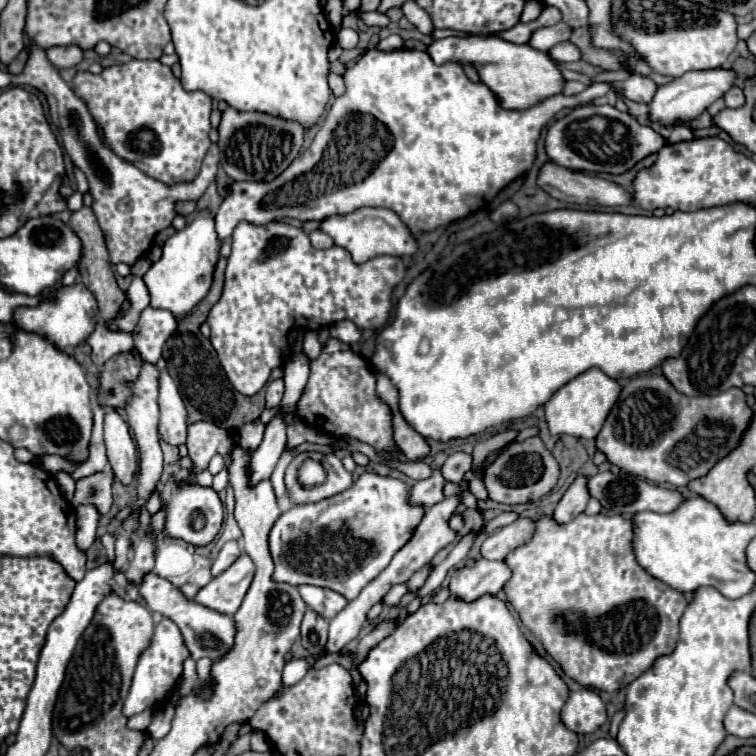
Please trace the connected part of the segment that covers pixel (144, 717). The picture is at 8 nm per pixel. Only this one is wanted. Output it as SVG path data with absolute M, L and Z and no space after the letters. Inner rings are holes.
M147 708L147 710L131 716L127 726L133 728L133 730L145 730L145 728L151 724L151 720L153 720L153 708Z

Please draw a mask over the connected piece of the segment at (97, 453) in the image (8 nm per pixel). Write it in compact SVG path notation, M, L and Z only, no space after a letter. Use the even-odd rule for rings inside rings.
M95 406L93 408L93 429L91 436L91 446L89 446L89 460L85 464L81 464L71 478L73 480L81 480L83 476L91 476L95 472L101 472L107 466L106 448L104 444L104 416L105 408L103 406Z

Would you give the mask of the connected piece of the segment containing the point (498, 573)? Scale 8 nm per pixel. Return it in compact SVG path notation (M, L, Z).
M477 560L471 568L459 568L451 574L449 594L463 602L475 602L479 596L497 594L509 580L511 570L505 562Z

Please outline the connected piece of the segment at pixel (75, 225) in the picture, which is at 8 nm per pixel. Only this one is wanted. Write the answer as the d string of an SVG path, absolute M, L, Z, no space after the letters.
M83 206L81 210L73 212L71 214L71 220L69 220L69 226L71 230L79 236L81 244L83 244L83 252L81 252L81 258L79 258L79 276L81 276L81 282L95 294L97 302L99 302L99 310L101 310L101 318L109 324L111 330L115 330L115 316L121 308L121 302L125 300L125 292L119 290L117 282L115 282L115 274L113 274L113 266L109 262L109 254L107 254L107 246L105 246L105 238L103 238L103 232L97 224L97 218L93 214L93 210L89 206Z

